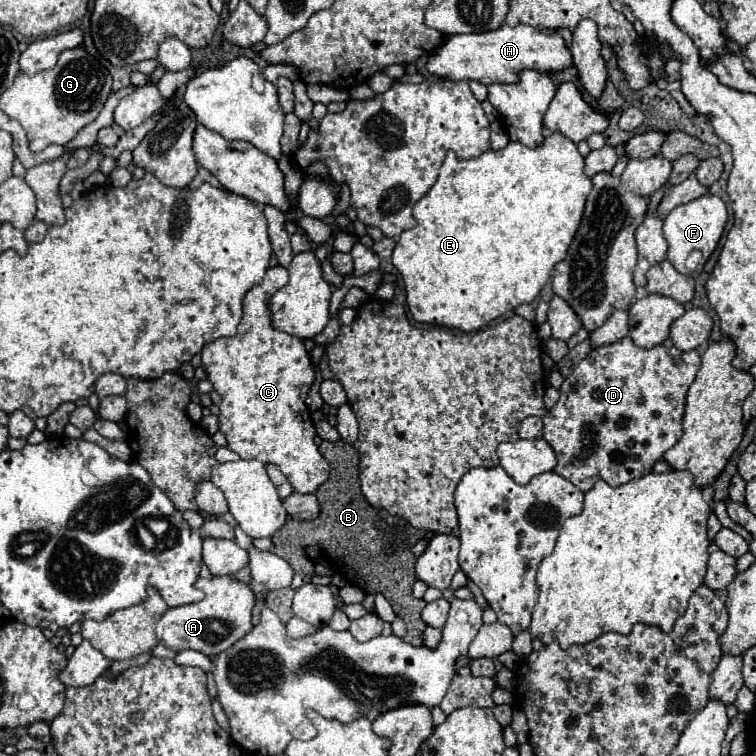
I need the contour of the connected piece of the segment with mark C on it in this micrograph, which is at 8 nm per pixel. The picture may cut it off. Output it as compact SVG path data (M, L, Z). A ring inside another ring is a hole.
M271 267L265 279L249 289L243 299L243 317L237 335L217 339L203 347L201 359L207 379L221 399L219 431L227 437L227 447L241 459L275 463L297 493L315 493L329 477L329 463L315 445L315 427L305 397L313 383L313 363L299 337L273 327L269 301L275 291L287 285L285 267Z

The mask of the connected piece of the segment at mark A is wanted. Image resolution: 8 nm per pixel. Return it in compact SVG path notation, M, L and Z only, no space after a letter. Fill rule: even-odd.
M231 575L211 579L201 577L195 585L205 593L203 601L167 609L157 621L157 639L173 651L195 649L207 657L213 657L229 649L253 629L253 607L257 603L257 595L247 583L241 583Z

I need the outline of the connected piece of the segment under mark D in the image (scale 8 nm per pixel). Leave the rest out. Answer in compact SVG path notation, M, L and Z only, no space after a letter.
M623 337L621 341L613 343L613 345L603 345L603 347L597 347L593 349L575 369L573 373L563 381L559 393L559 401L557 405L547 411L547 415L543 417L543 439L553 447L559 463L557 467L553 469L557 475L569 479L577 489L581 489L583 493L587 493L595 483L597 479L603 479L607 485L623 485L623 483L629 483L631 479L639 479L647 473L653 471L653 465L663 459L665 451L671 449L673 445L677 445L677 441L681 439L681 433L683 433L683 427L681 427L681 421L683 421L683 413L685 413L685 397L687 397L687 391L691 387L691 383L695 381L695 375L699 371L699 365L701 365L701 359L699 359L699 353L697 351L679 351L677 347L665 347L665 345L657 345L657 347L651 347L651 349L641 349L633 343L631 337Z

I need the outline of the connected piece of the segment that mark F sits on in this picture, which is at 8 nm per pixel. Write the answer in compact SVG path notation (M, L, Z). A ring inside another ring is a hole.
M703 195L691 203L683 203L675 207L665 217L665 223L663 223L663 235L669 243L667 259L671 261L671 265L684 275L694 276L699 273L711 253L715 251L723 235L725 223L727 223L727 205L715 195Z

